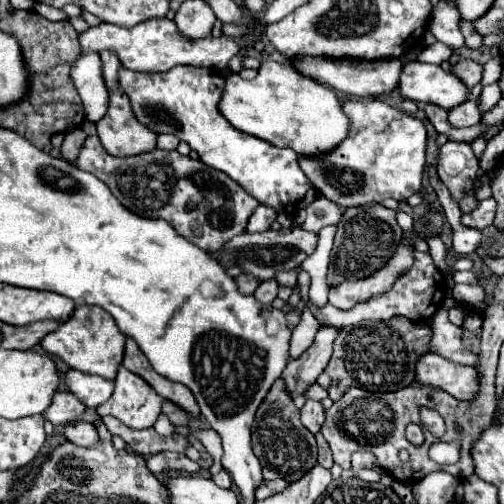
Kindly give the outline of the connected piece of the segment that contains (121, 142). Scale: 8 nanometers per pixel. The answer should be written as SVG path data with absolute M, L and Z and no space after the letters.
M101 52L101 62L103 62L103 80L109 90L109 108L107 114L97 122L97 134L103 144L103 148L113 154L113 156L133 156L133 154L143 154L155 148L157 134L153 130L147 130L139 120L135 118L131 110L131 102L127 102L127 96L119 90L119 68L121 62L113 52Z

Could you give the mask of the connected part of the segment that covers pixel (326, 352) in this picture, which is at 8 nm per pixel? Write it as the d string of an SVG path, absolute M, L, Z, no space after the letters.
M321 326L315 336L315 342L299 358L289 360L281 376L293 398L303 394L307 386L313 384L317 376L325 370L333 354L333 340L337 332L339 332L339 326Z

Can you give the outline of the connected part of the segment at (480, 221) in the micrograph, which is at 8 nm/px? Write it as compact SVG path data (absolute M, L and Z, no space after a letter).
M490 197L480 201L475 212L463 214L462 223L465 226L473 226L473 228L483 230L483 228L493 224L493 218L495 218L495 200L493 200L493 197Z

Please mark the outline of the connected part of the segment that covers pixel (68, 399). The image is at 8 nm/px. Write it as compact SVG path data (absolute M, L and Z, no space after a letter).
M63 390L57 392L55 398L51 400L51 406L43 412L43 416L53 424L53 426L67 426L71 422L81 420L81 414L85 412L83 402L73 396L71 392Z

